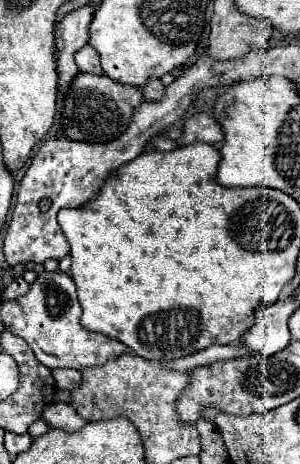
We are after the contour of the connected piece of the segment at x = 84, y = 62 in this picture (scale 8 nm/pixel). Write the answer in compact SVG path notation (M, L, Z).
M83 46L77 54L75 54L75 62L79 66L81 72L89 72L89 74L103 74L101 64L99 64L99 54L93 46Z

